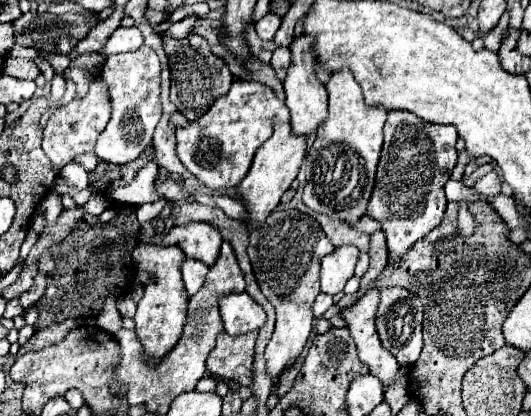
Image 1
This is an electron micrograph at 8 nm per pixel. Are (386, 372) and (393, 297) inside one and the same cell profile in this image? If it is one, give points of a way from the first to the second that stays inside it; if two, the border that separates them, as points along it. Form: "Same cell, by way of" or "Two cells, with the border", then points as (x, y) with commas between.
Two cells, with the border (381, 289), (380, 305), (375, 317), (377, 335), (380, 337), (382, 346), (396, 357), (401, 367)

